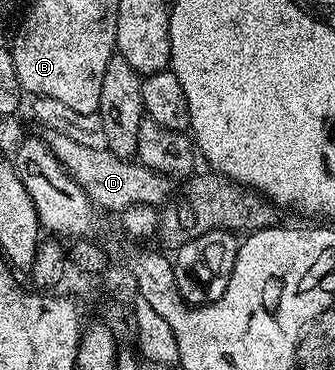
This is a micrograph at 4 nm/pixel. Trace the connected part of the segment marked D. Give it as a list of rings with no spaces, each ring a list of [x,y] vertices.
[[[46,130],[44,134],[46,147],[60,160],[60,164],[84,188],[89,200],[99,210],[121,212],[133,205],[144,204],[161,207],[172,194],[171,179],[160,172],[143,166],[137,160],[121,158],[106,148],[87,148],[77,140],[71,140],[60,132]]]

